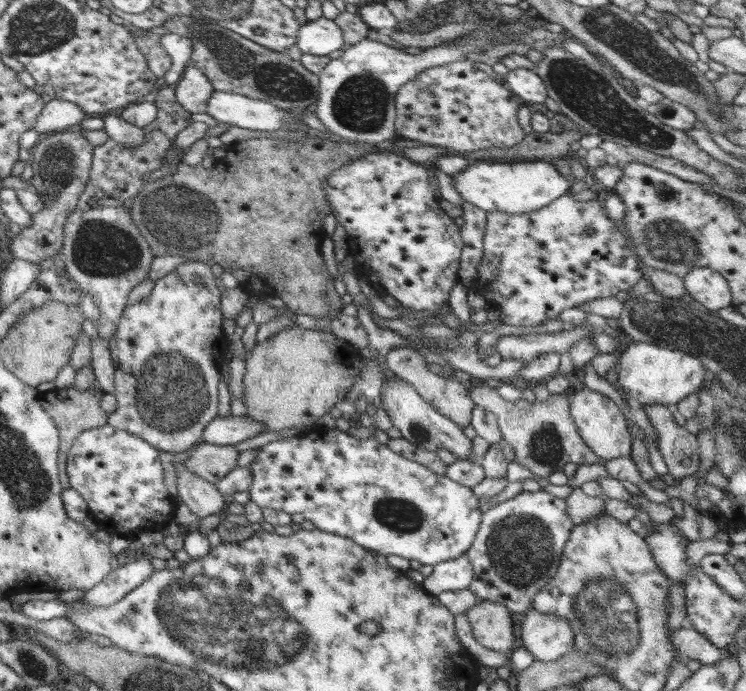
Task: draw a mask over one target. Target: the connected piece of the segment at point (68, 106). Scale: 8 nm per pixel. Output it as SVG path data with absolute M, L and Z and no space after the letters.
M56 100L44 103L40 115L36 117L36 123L31 130L43 133L62 133L71 128L78 127L80 120L86 117L86 112L82 112L74 102L67 100Z

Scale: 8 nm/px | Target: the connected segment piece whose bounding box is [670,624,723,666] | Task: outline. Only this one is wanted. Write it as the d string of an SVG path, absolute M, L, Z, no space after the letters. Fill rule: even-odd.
M688 624L681 630L672 632L670 639L678 649L678 660L698 660L708 666L722 660L720 649Z

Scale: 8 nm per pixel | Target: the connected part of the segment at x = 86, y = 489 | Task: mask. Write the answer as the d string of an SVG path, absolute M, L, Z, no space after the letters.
M102 426L83 430L68 451L70 487L86 502L90 517L112 537L133 537L138 531L162 530L172 520L173 497L164 484L160 452L125 430Z

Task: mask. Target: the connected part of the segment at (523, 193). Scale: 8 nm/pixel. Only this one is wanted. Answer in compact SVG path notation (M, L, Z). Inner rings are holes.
M550 159L528 160L525 163L490 163L470 161L468 168L452 176L458 193L482 210L502 211L510 214L530 213L542 208L569 192L568 179L558 171Z

